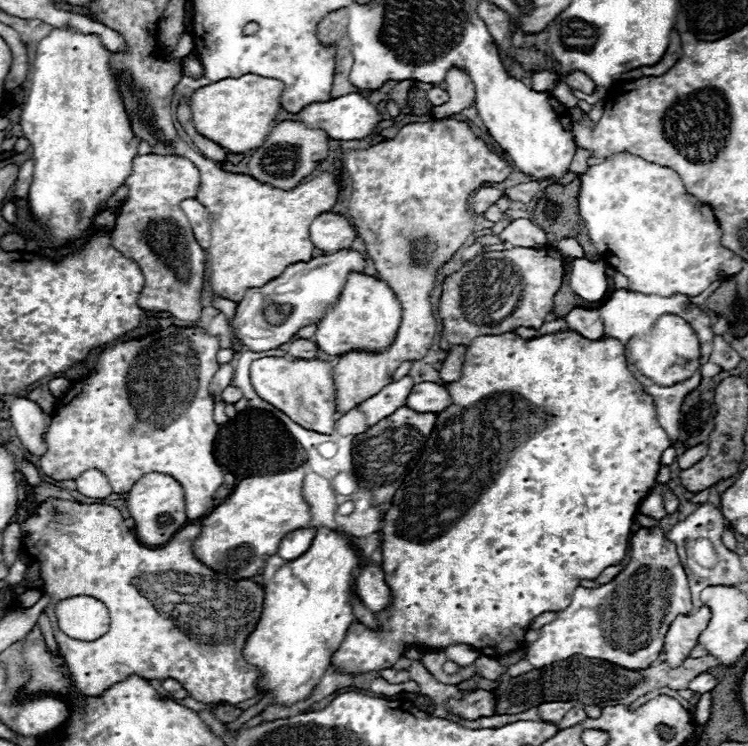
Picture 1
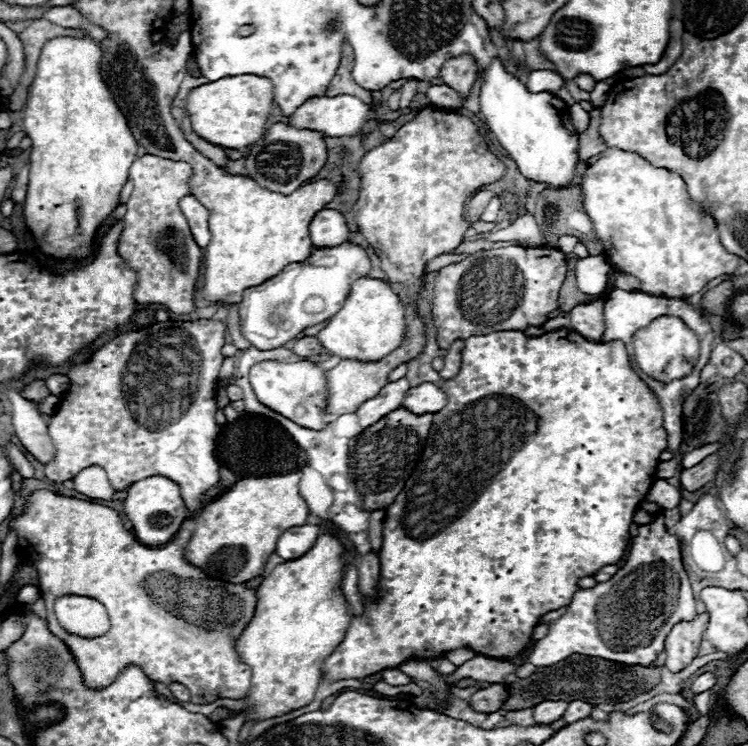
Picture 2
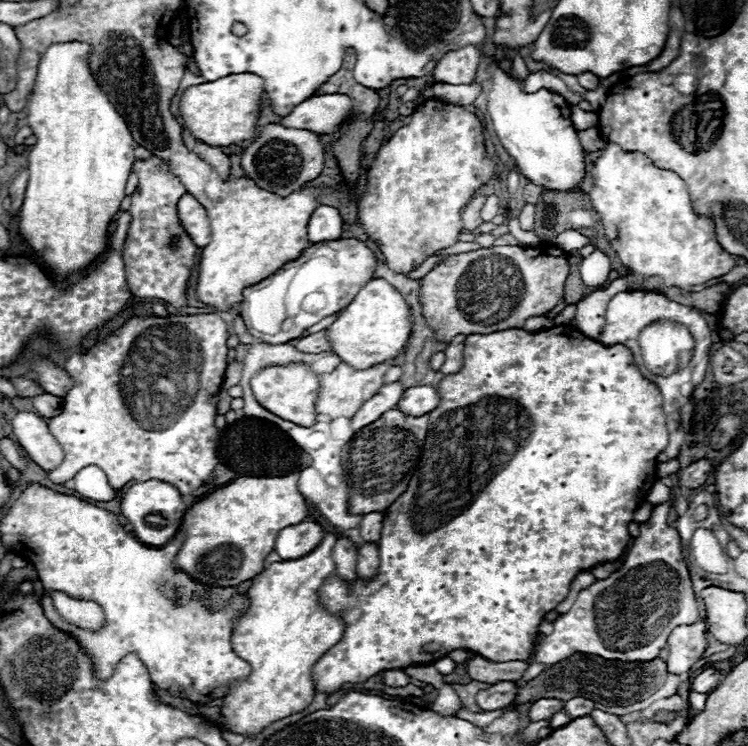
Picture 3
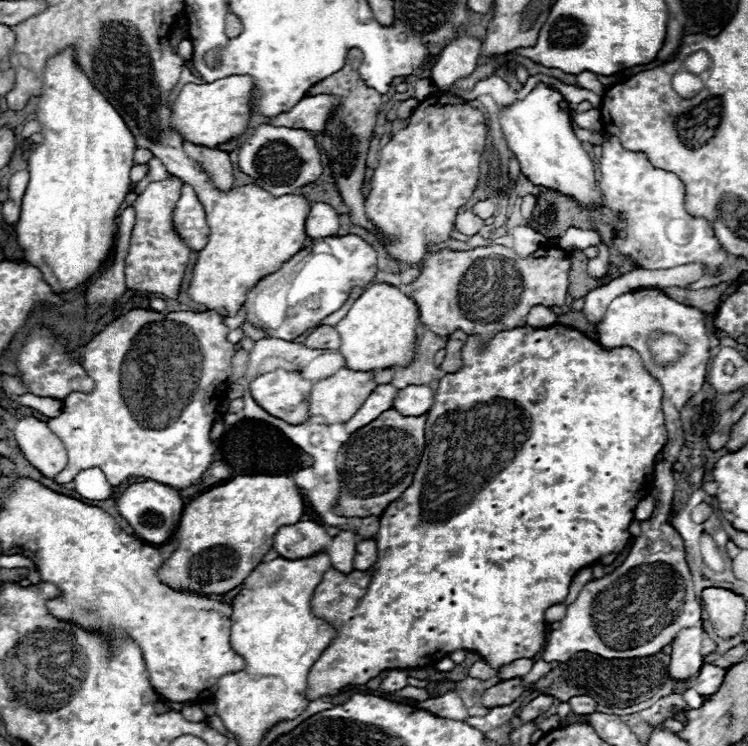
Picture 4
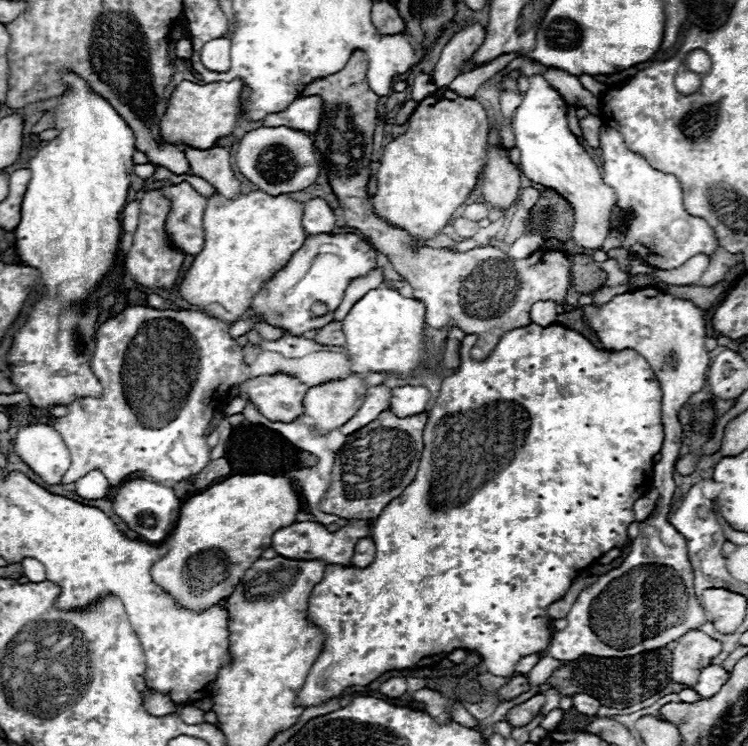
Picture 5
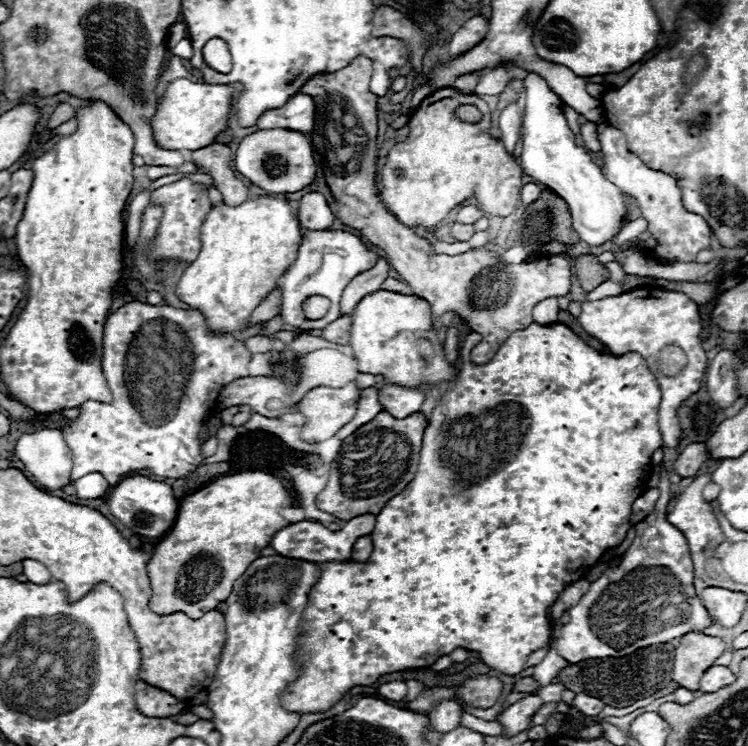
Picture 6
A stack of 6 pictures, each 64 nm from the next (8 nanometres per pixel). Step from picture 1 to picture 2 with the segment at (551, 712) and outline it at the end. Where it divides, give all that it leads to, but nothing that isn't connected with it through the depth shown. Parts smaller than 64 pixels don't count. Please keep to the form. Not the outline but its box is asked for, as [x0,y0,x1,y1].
[532,700,568,724]

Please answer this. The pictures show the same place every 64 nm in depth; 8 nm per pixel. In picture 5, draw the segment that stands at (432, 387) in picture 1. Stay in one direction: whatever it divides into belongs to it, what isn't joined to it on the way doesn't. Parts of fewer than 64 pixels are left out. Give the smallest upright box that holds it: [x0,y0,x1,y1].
[390,386,430,418]

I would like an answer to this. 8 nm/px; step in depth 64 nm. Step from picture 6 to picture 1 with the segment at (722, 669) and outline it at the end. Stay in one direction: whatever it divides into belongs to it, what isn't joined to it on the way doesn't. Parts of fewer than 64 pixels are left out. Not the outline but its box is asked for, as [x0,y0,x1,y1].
[690,674,716,694]

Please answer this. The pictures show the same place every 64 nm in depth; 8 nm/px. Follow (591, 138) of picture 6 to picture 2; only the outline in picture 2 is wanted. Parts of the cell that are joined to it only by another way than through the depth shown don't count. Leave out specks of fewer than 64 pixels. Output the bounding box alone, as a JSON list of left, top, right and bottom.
[570,104,590,132]

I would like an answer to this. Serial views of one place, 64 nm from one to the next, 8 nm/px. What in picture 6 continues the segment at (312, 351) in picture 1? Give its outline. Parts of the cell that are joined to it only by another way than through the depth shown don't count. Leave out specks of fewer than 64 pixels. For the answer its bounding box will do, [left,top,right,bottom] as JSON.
[322,312,352,344]

